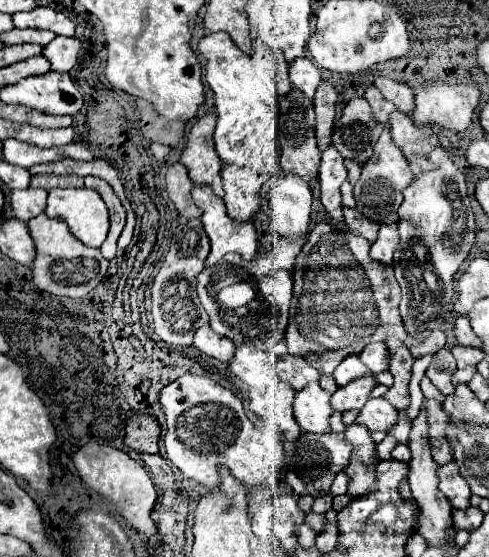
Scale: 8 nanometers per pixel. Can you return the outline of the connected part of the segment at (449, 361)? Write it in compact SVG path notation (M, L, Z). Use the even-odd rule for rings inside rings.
M442 348L440 352L434 354L432 364L426 370L426 376L432 380L432 384L442 392L442 394L452 394L452 372L456 370L456 360L448 348Z

